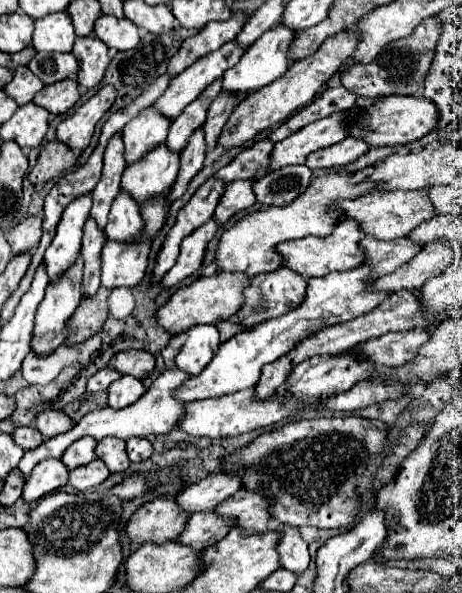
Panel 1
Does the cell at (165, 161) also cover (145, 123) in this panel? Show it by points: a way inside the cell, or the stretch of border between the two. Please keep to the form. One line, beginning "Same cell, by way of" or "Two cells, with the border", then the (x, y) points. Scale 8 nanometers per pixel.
Two cells, with the border (127, 164), (134, 164), (134, 161), (141, 160), (143, 156), (146, 156), (146, 153), (150, 152), (150, 149), (157, 148), (159, 144), (166, 140)

